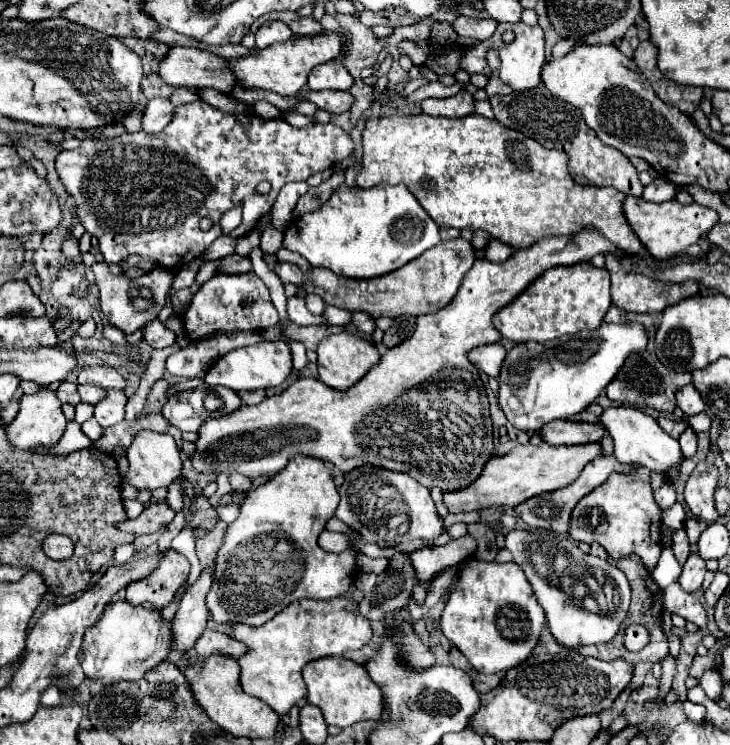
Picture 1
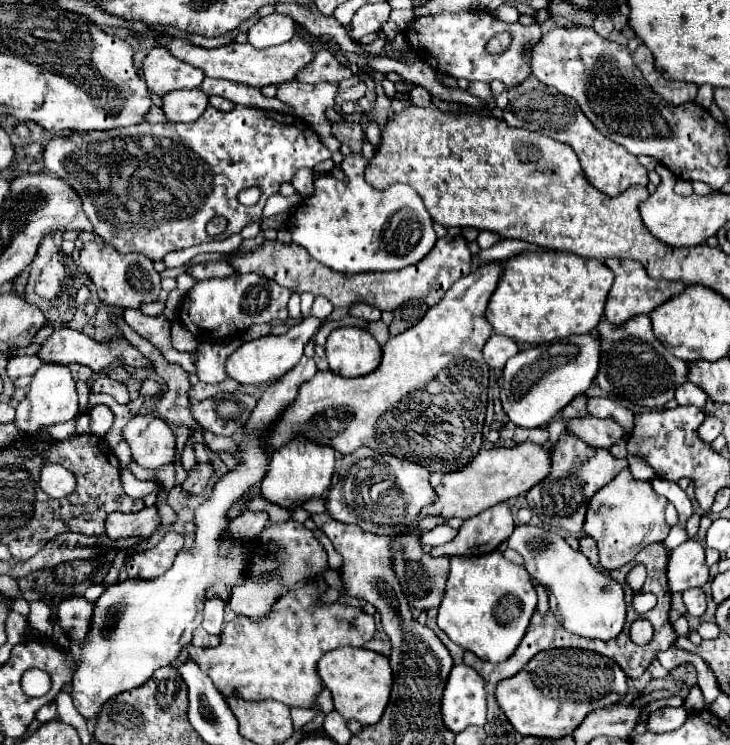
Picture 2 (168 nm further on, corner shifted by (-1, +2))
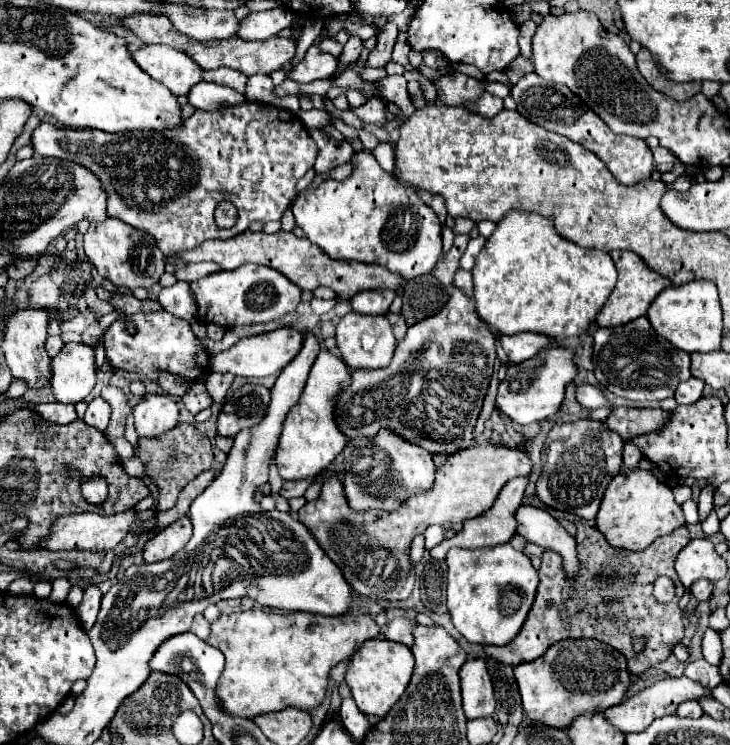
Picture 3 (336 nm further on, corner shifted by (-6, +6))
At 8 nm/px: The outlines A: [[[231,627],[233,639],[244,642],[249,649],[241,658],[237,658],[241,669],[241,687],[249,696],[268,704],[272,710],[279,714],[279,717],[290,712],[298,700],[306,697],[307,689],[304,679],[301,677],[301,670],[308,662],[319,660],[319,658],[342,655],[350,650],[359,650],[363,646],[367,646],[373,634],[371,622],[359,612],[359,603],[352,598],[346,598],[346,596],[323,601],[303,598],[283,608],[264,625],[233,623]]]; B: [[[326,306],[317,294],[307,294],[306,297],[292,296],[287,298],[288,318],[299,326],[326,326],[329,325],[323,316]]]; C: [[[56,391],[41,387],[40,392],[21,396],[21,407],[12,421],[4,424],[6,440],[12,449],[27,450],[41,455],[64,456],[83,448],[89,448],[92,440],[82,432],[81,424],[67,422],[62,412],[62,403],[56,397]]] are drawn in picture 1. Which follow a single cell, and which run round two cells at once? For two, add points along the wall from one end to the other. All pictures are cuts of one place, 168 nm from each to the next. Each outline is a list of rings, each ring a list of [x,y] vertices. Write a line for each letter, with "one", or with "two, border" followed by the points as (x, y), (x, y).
A: one
B: two, border (305, 297), (305, 306), (314, 314), (322, 314)
C: two, border (67, 422), (63, 434), (54, 445), (33, 451)

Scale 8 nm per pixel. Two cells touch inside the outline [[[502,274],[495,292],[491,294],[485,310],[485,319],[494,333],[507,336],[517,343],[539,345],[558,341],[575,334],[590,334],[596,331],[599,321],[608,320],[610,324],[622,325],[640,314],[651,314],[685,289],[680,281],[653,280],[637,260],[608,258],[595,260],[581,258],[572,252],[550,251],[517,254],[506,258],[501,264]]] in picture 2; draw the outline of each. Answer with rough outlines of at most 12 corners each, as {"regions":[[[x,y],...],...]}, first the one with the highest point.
{"regions":[[[572,252],[517,254],[485,310],[539,345],[596,331],[614,272]],[[608,258],[614,272],[603,313],[622,325],[683,292],[653,280],[637,260]]]}

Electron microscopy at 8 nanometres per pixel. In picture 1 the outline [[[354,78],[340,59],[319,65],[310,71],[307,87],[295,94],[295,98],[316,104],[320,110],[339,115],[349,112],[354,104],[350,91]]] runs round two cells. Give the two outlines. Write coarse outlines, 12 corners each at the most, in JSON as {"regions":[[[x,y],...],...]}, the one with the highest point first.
{"regions":[[[340,59],[310,71],[310,90],[350,91],[354,78]],[[310,90],[295,98],[316,104],[320,110],[339,115],[354,104],[351,92]]]}

